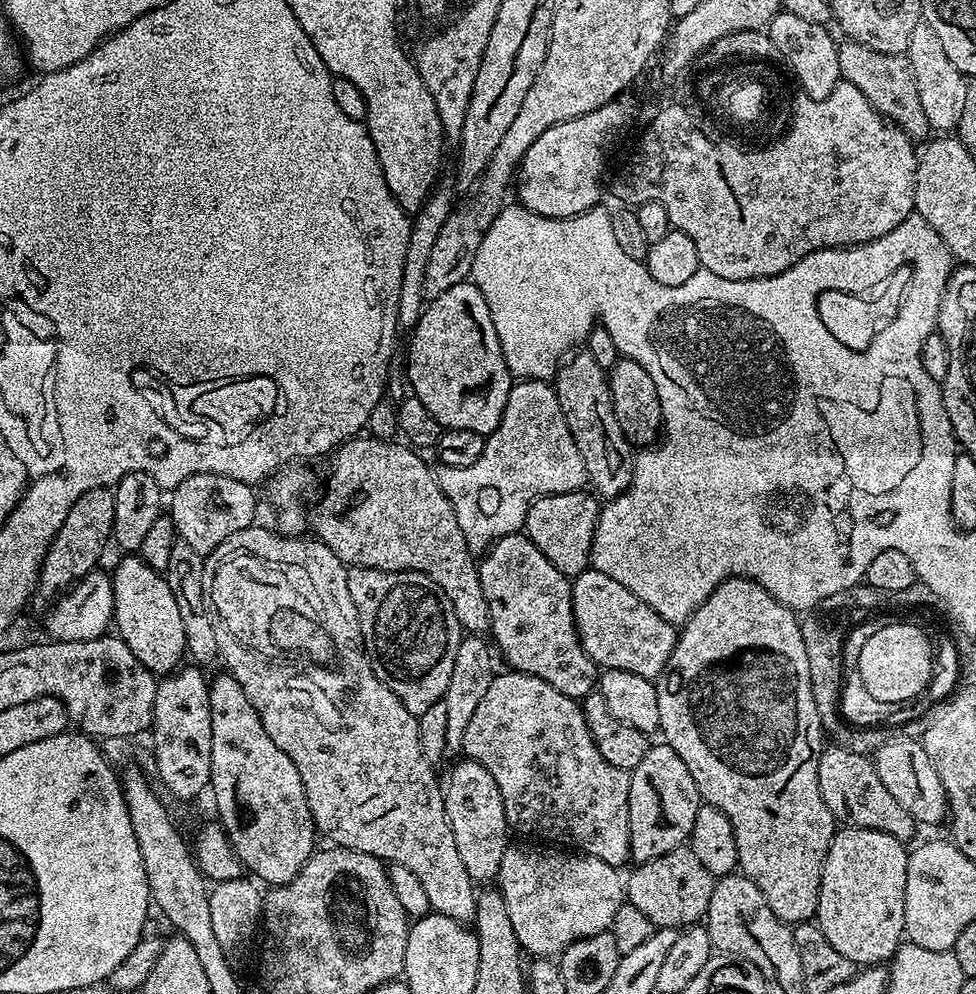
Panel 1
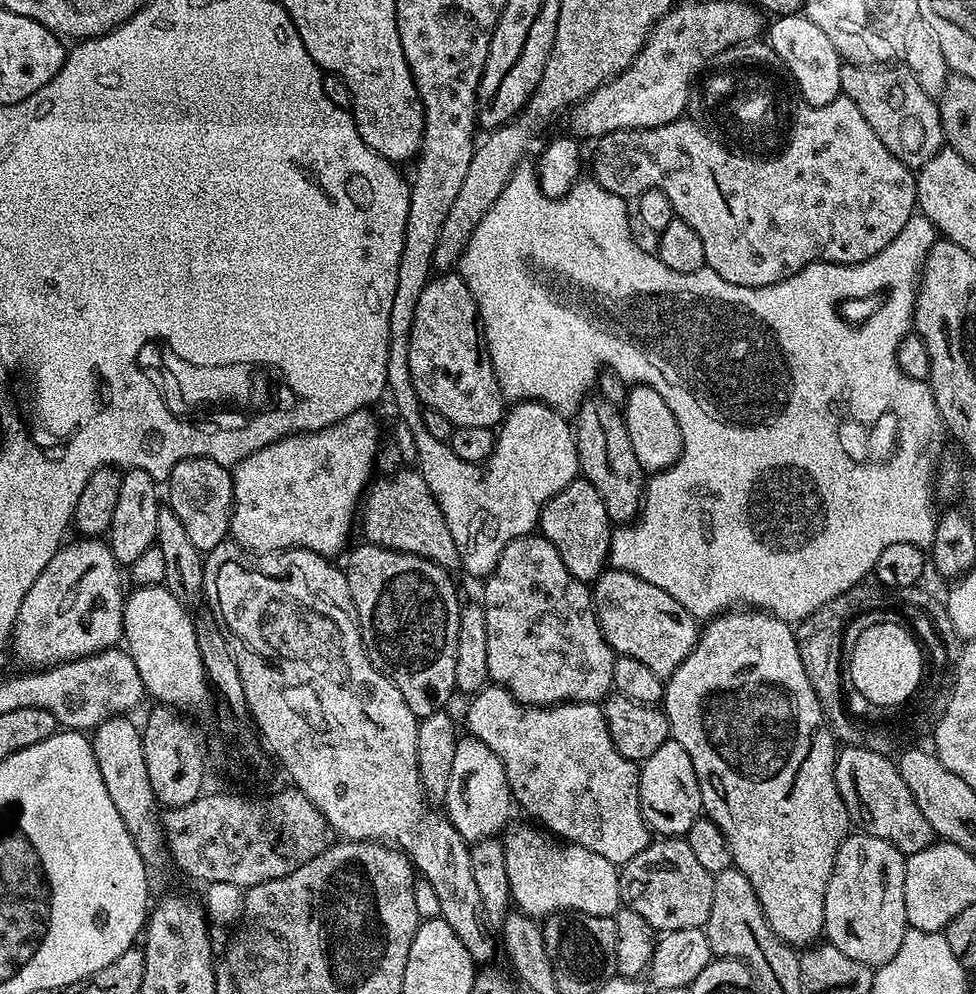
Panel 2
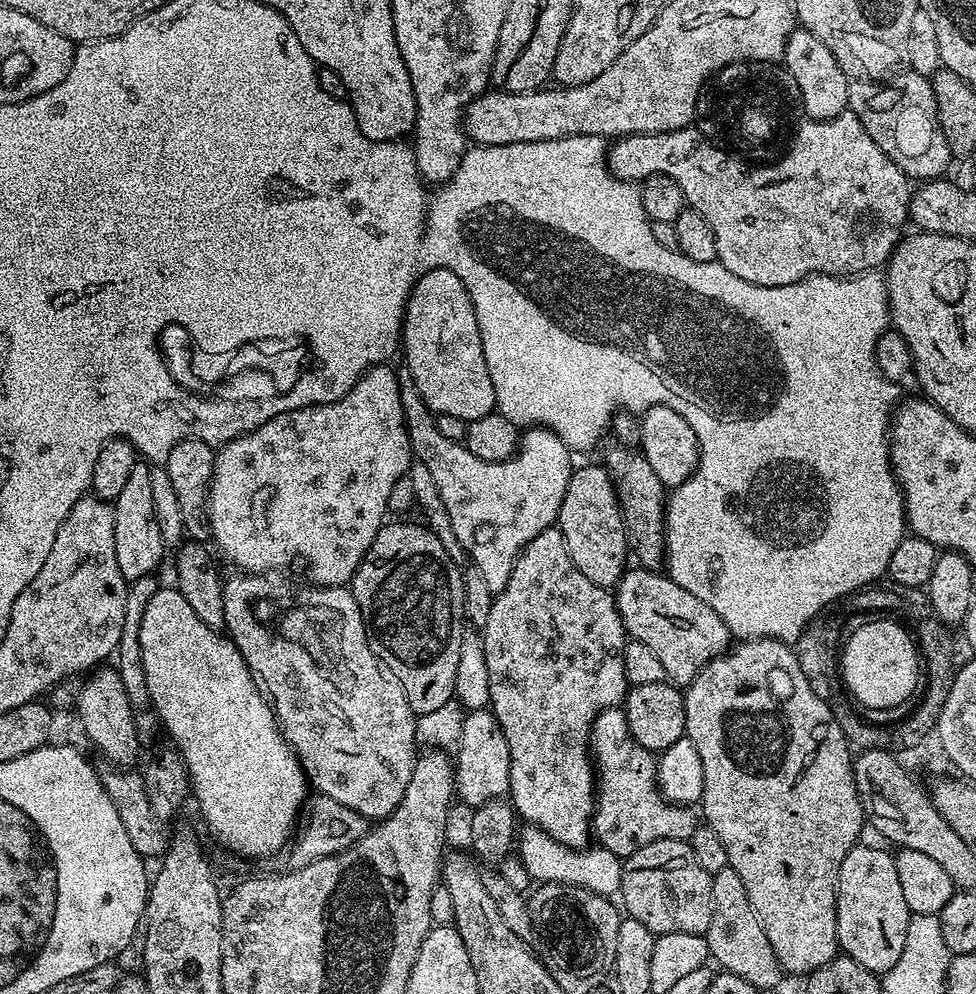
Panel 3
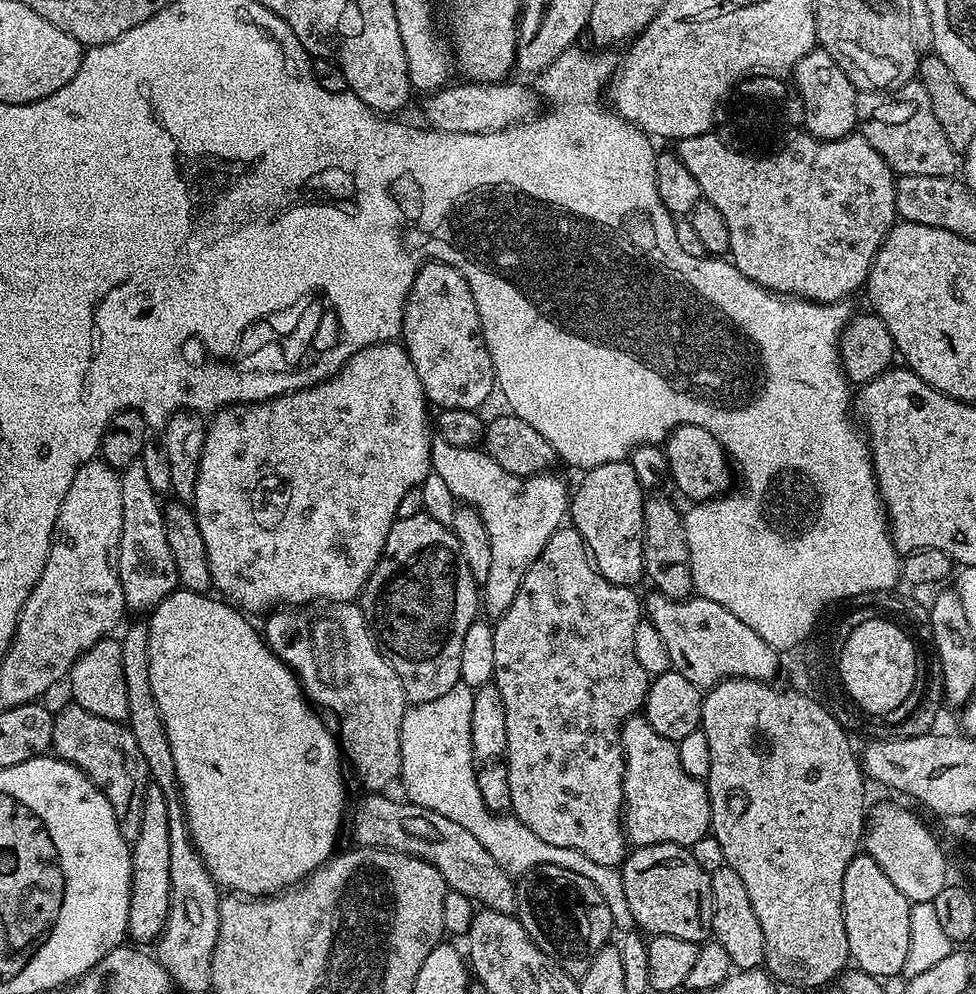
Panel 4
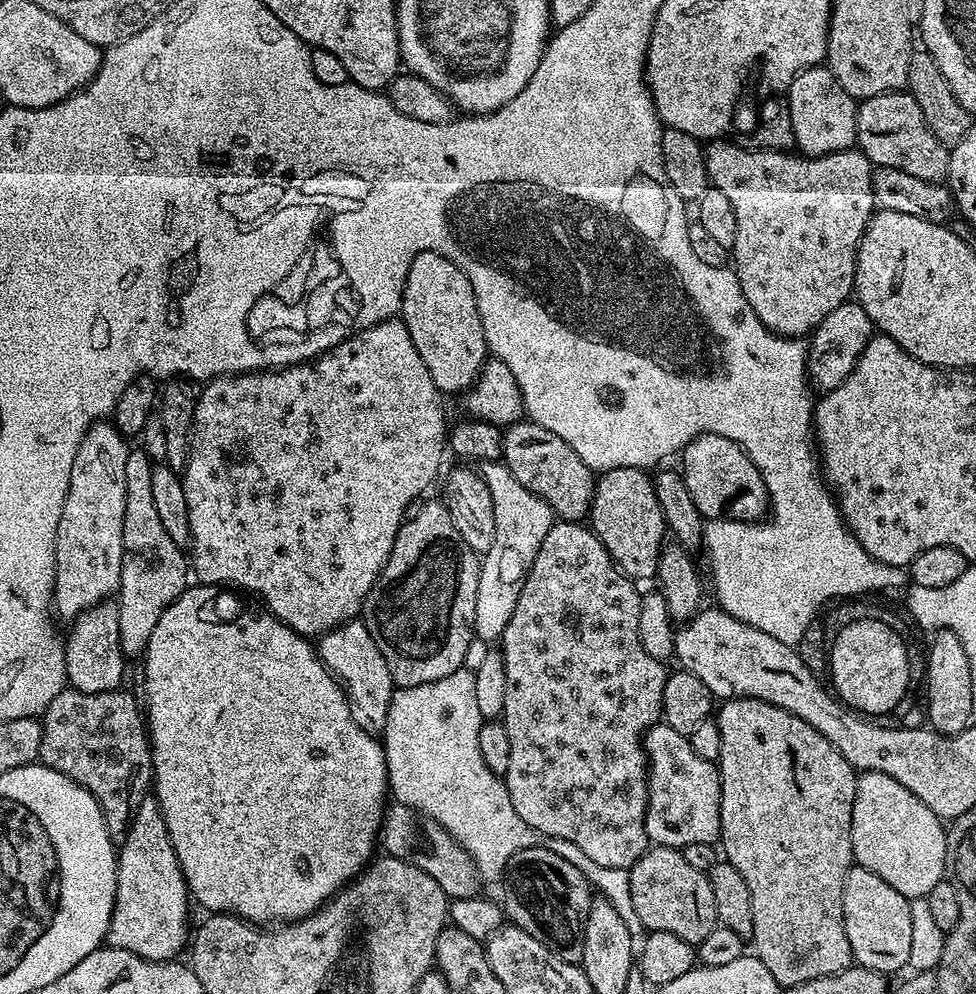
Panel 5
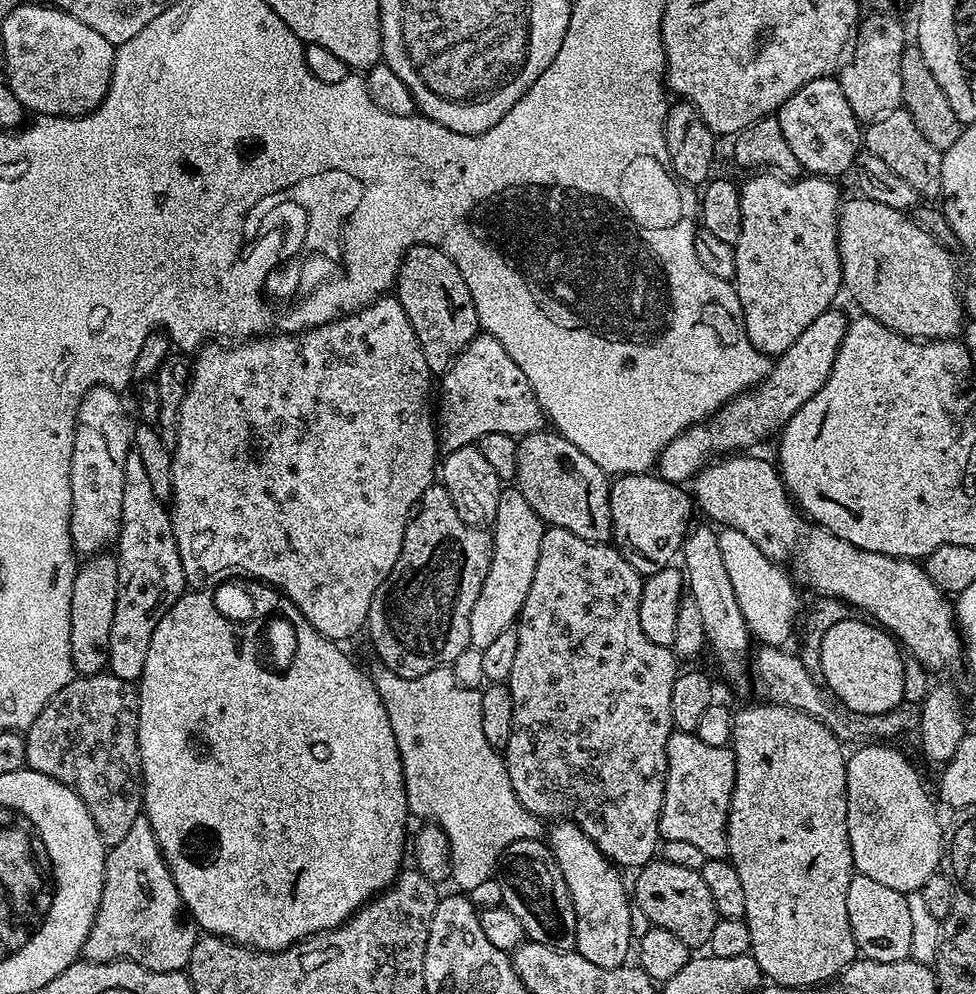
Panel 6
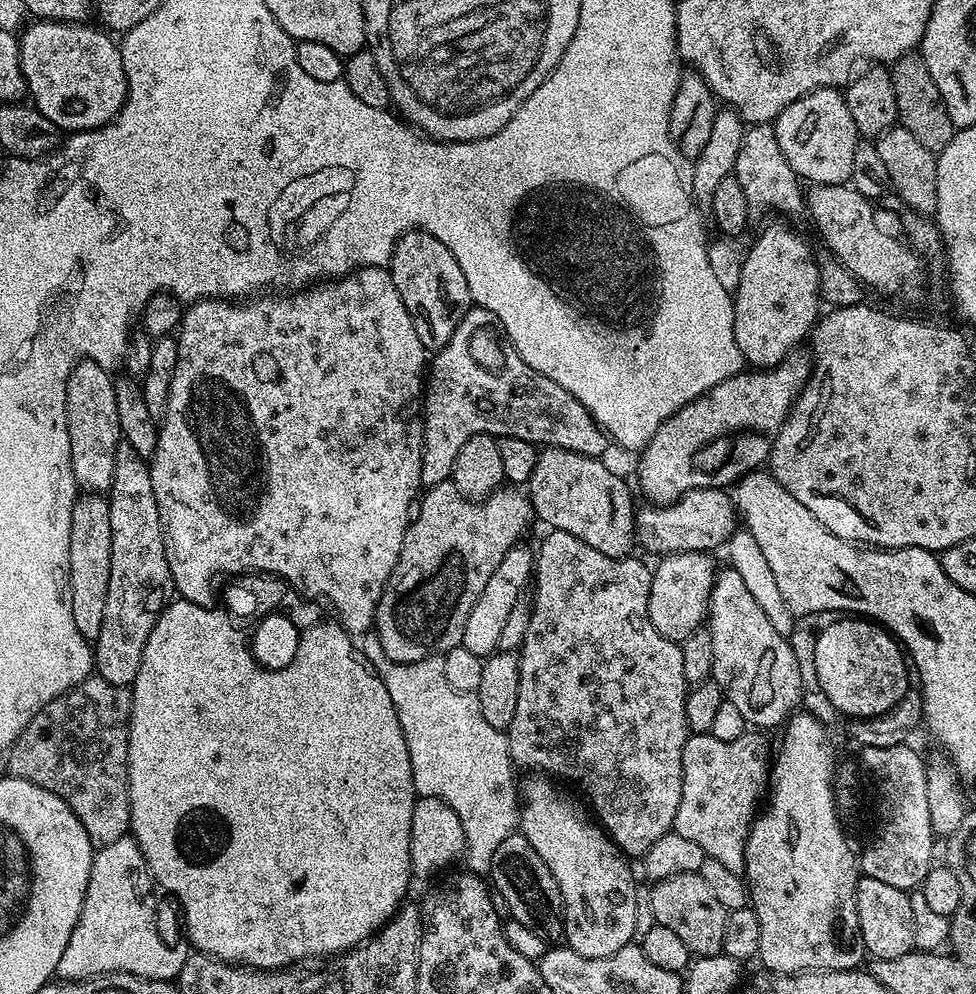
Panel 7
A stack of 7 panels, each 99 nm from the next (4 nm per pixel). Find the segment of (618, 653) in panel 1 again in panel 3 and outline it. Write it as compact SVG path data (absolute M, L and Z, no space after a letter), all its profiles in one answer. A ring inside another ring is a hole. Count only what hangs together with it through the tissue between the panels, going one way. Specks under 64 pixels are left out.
M643 566L634 568L625 571L614 589L624 631L631 639L650 646L650 650L658 654L658 662L662 662L664 675L671 683L687 686L715 656L723 656L729 651L734 640L732 631L706 602L702 602L702 598L694 598L690 590L682 590L682 586L663 571Z

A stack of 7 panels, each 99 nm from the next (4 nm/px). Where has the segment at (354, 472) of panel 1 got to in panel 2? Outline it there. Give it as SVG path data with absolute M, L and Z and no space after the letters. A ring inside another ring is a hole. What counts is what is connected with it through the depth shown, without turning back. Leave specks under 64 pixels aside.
M401 470L381 477L381 480L371 481L362 500L358 528L364 531L363 539L370 544L392 548L395 552L418 554L449 570L455 569L460 562L458 546L454 546L450 526L446 526L446 518L442 518L442 510L419 470Z

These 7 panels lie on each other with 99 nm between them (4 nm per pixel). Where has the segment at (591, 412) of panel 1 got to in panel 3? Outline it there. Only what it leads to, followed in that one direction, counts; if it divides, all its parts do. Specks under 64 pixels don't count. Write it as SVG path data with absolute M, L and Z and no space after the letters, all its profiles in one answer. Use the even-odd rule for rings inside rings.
M615 446L608 452L606 467L616 487L620 499L620 509L624 515L624 525L628 531L628 542L641 565L649 570L656 570L665 563L664 551L664 513L666 511L666 489L658 482L650 462L646 462L643 453L628 446Z

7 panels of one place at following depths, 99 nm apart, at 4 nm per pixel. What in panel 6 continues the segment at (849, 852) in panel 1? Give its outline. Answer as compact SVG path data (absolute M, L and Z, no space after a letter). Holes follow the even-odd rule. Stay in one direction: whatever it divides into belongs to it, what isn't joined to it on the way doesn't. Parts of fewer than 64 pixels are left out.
M853 875L850 890L846 890L846 914L850 914L850 930L856 939L859 955L865 960L874 962L898 962L910 957L910 906L907 895L898 890L890 890L890 886L882 886L882 882L874 882L874 878Z

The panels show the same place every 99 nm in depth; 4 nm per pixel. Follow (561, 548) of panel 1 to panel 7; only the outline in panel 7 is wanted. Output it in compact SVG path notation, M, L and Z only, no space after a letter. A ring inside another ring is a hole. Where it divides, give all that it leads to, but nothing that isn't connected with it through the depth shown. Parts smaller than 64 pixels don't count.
M699 488L682 494L672 504L648 502L645 505L634 512L635 539L639 543L641 540L650 551L660 552L661 557L673 556L675 552L711 553L712 548L723 549L738 530L736 507L724 488Z

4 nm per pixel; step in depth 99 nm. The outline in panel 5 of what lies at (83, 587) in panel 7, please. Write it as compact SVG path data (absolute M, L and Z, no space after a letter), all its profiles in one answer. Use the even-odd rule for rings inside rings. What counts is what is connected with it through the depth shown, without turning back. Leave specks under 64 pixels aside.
M109 598L87 608L81 616L71 621L72 628L64 640L64 669L71 687L88 694L114 692L124 680L126 657L120 649L118 634L118 603Z

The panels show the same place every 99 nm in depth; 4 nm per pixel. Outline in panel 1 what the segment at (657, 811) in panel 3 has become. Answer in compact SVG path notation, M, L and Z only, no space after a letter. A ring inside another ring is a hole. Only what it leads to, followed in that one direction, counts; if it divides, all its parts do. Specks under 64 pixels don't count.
M504 670L501 676L500 673L493 675L486 695L482 698L482 702L478 702L474 714L470 717L470 722L466 725L462 752L467 759L486 766L486 770L490 770L490 778L494 778L494 782L498 782L498 794L502 794L502 806L506 810L508 826L513 833L525 832L528 836L541 836L544 840L556 840L561 836L562 839L569 840L573 844L573 846L571 845L573 849L579 850L585 856L598 858L617 870L623 869L624 863L629 863L628 795L630 794L630 775L618 766L610 766L610 762L606 762L606 758L602 758L602 754L586 726L583 707L573 697L562 694L562 690L554 690L554 686L550 686L550 682L542 682L542 678L531 676L525 672Z

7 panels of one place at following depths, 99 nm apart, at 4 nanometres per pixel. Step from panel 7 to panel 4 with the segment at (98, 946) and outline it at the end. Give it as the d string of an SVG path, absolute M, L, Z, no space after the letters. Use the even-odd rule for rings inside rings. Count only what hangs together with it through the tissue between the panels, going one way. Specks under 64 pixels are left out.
M149 783L144 790L144 805L140 811L140 829L138 838L131 841L132 854L132 893L130 894L130 910L128 911L128 936L136 940L155 942L160 938L160 932L166 922L168 899L170 898L170 826L166 818L166 798L162 798L162 790Z

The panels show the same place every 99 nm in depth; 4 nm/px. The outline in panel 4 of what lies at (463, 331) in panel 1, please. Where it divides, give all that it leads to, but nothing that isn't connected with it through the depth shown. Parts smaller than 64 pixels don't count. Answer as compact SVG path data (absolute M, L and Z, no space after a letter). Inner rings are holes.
M426 262L418 270L404 304L402 343L414 370L418 370L429 405L437 409L483 409L488 395L497 387L474 294L470 294L463 274L449 264Z

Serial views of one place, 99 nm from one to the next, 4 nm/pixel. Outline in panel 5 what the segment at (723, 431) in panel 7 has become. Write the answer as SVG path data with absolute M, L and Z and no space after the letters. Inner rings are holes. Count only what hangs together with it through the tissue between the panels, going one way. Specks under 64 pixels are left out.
M849 298L844 301L842 306L830 310L830 314L826 314L826 318L822 318L820 325L812 329L810 343L807 345L808 378L811 387L821 393L826 393L842 386L842 382L854 370L862 350L873 335L874 326L870 322L866 310L862 310L862 306L856 303L855 299Z

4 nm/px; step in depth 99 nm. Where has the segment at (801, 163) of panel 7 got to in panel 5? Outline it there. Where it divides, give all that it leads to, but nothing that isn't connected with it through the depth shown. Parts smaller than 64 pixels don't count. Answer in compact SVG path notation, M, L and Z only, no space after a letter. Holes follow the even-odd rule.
M826 66L806 68L786 89L786 103L790 122L794 122L796 148L805 156L825 156L849 151L856 144L857 101L834 78Z

